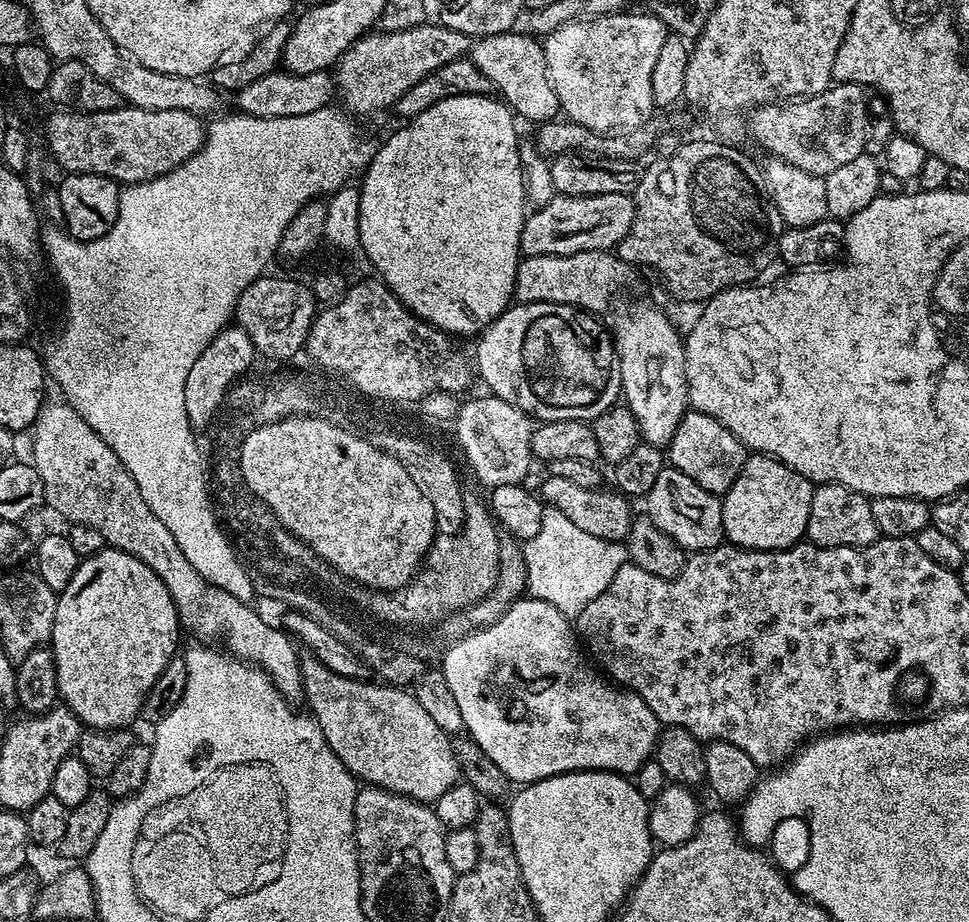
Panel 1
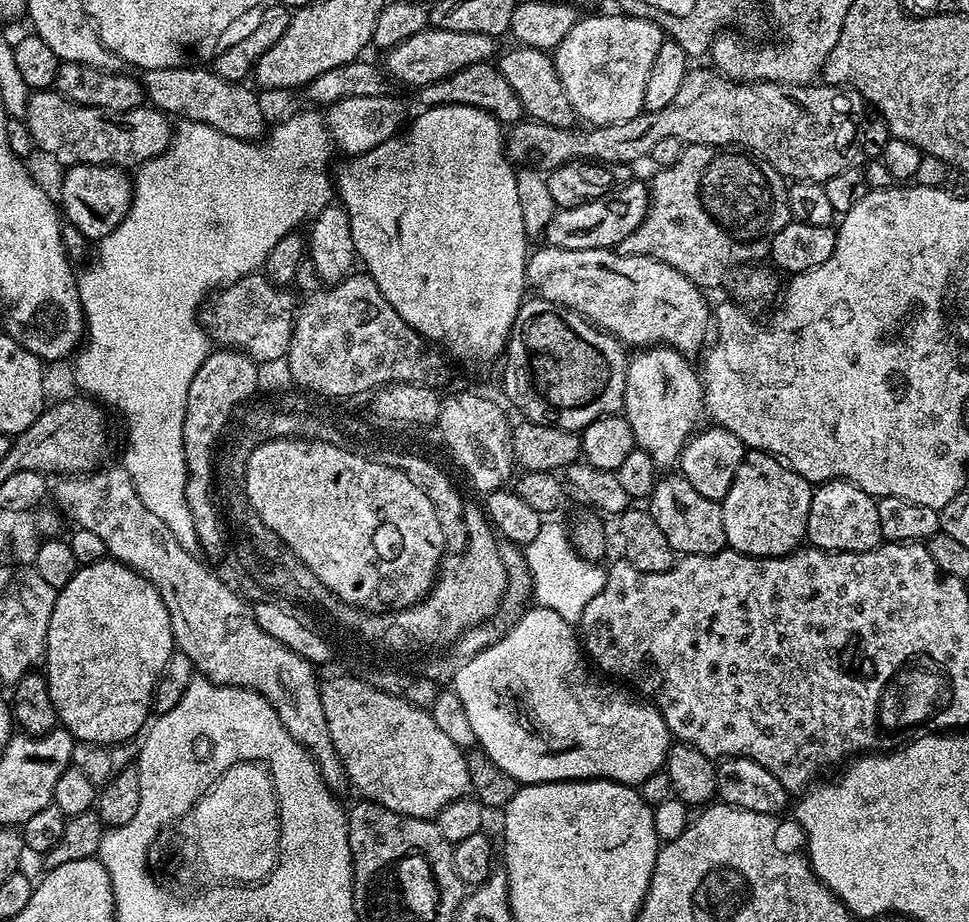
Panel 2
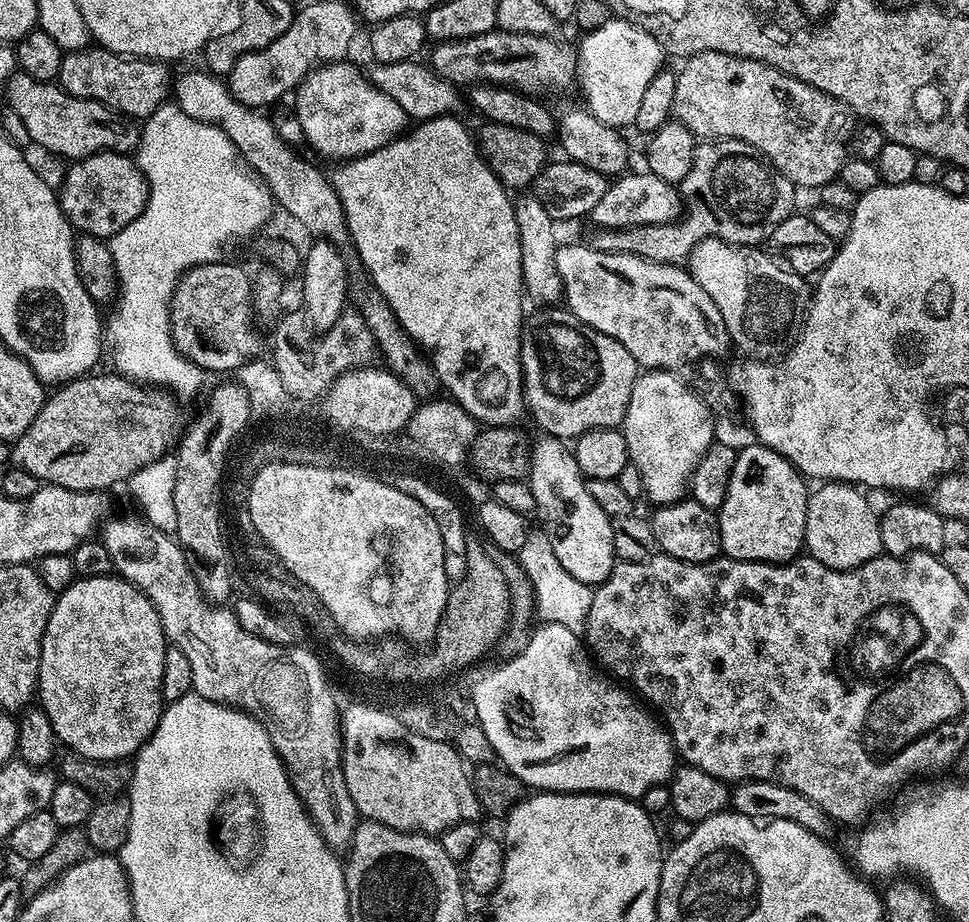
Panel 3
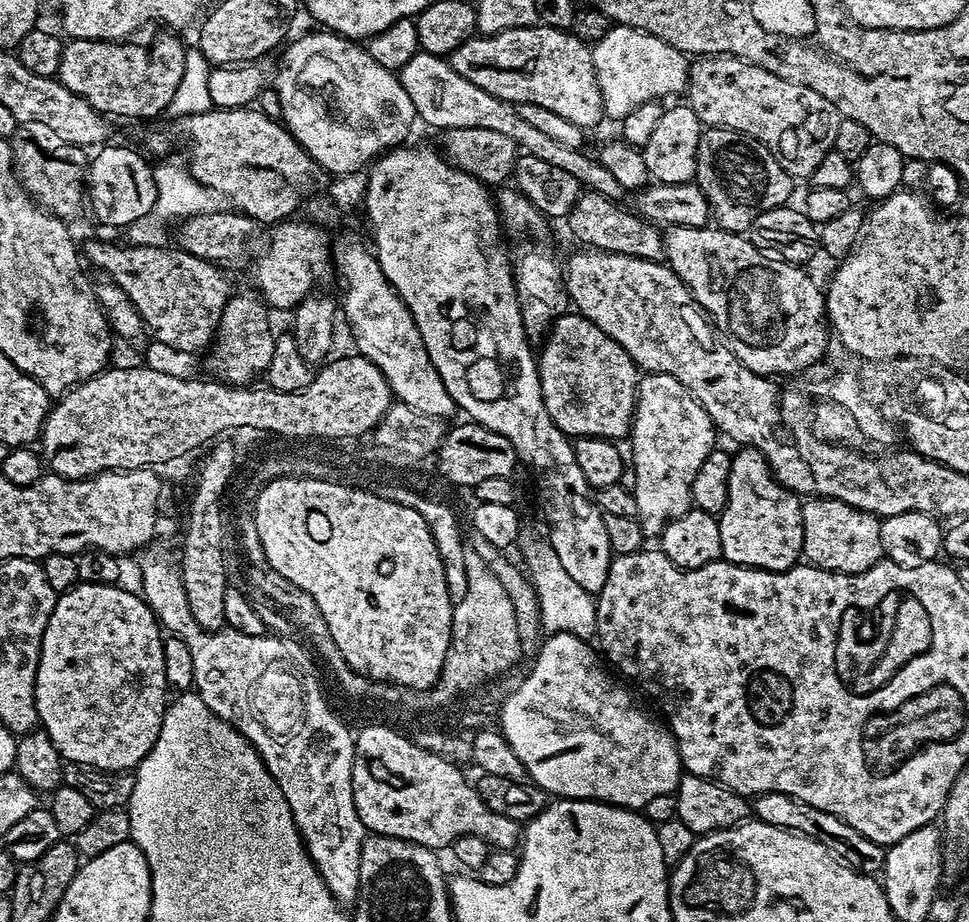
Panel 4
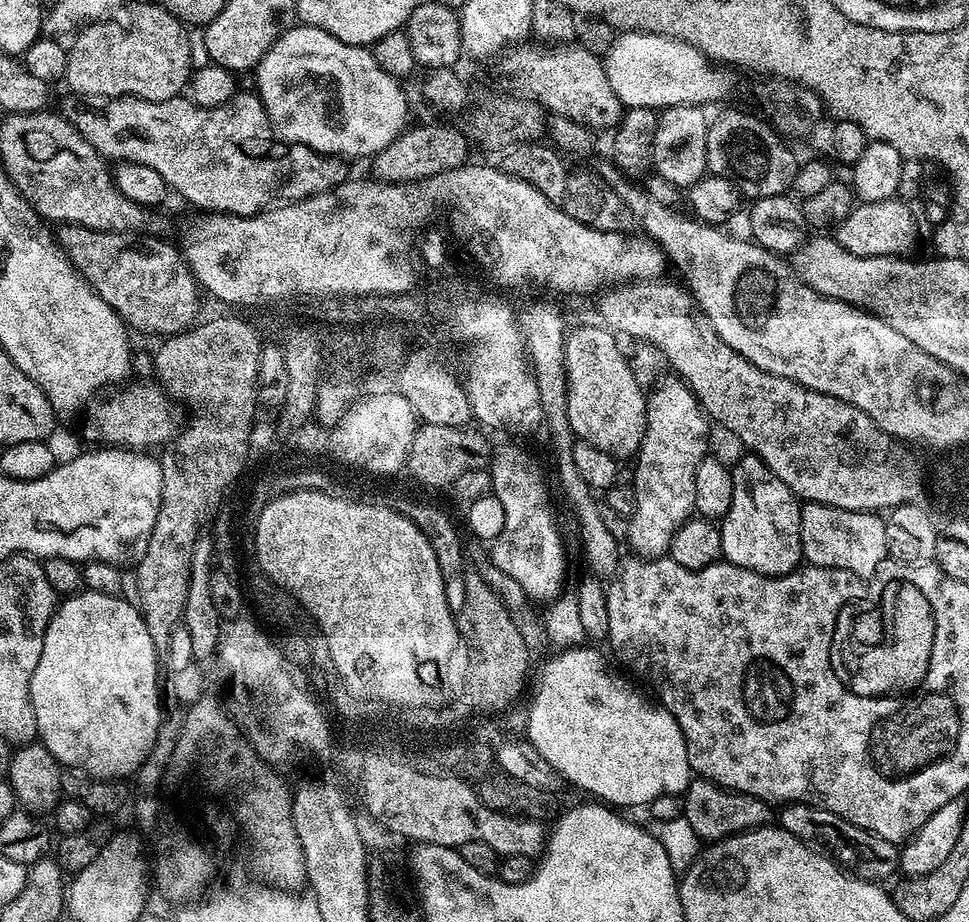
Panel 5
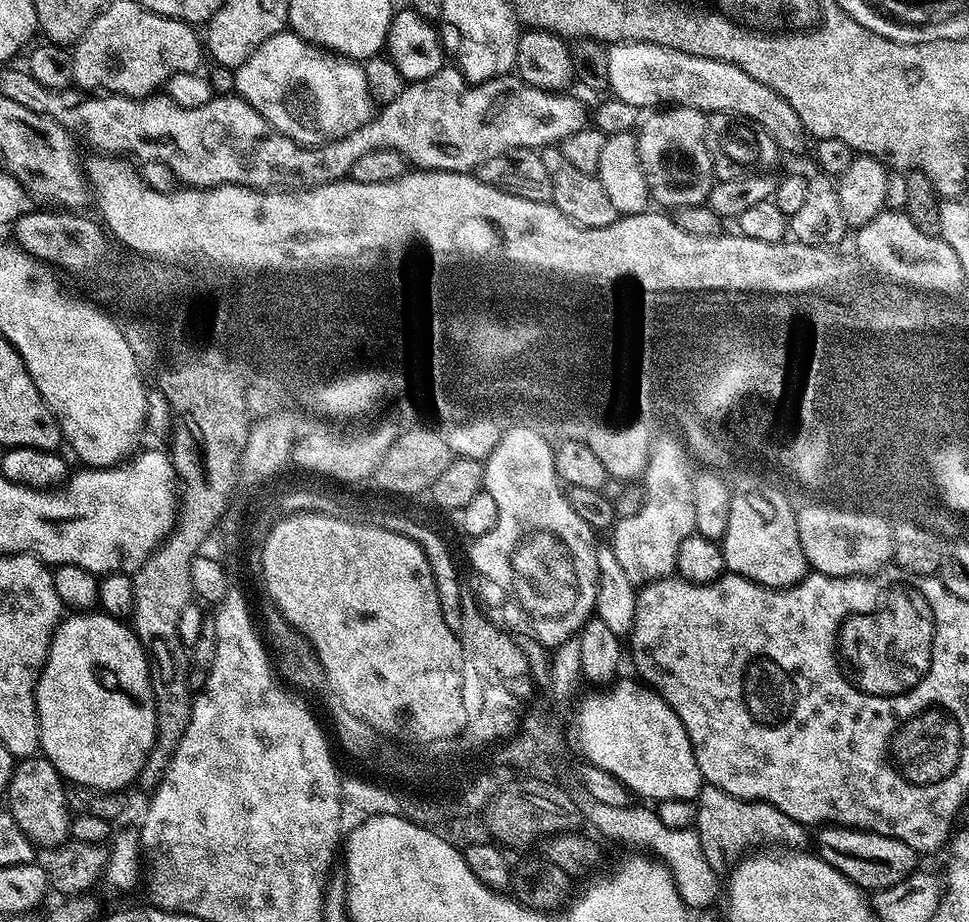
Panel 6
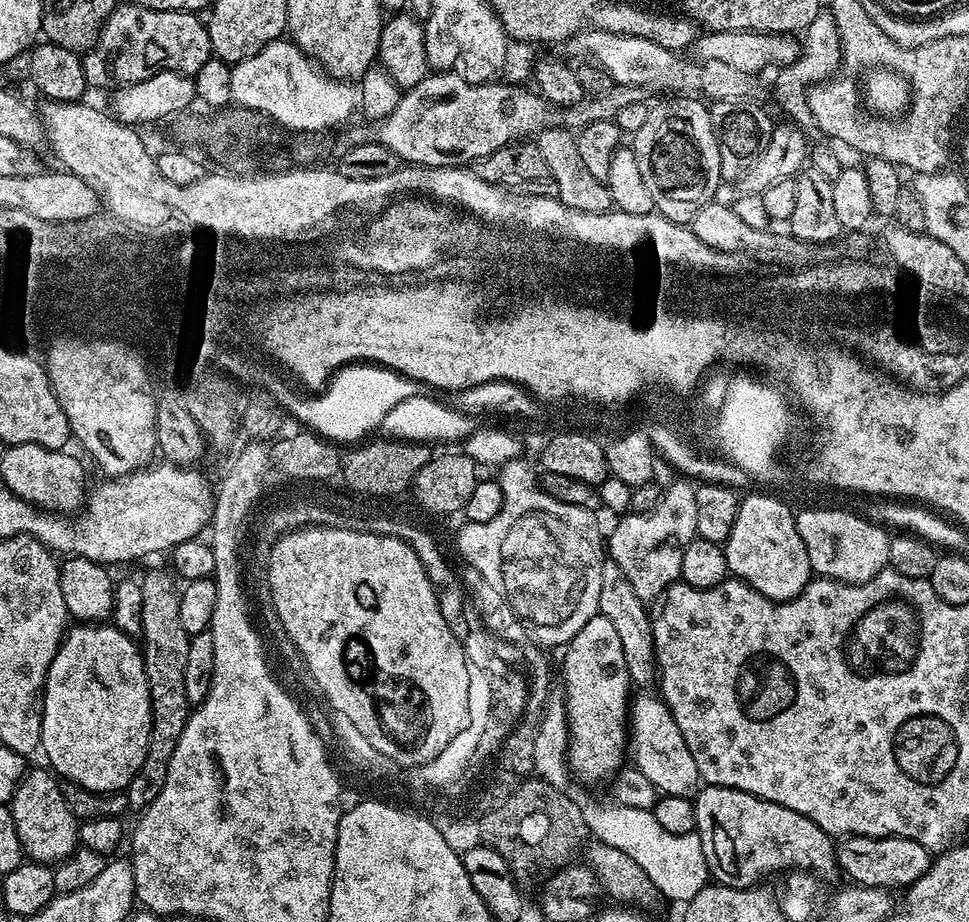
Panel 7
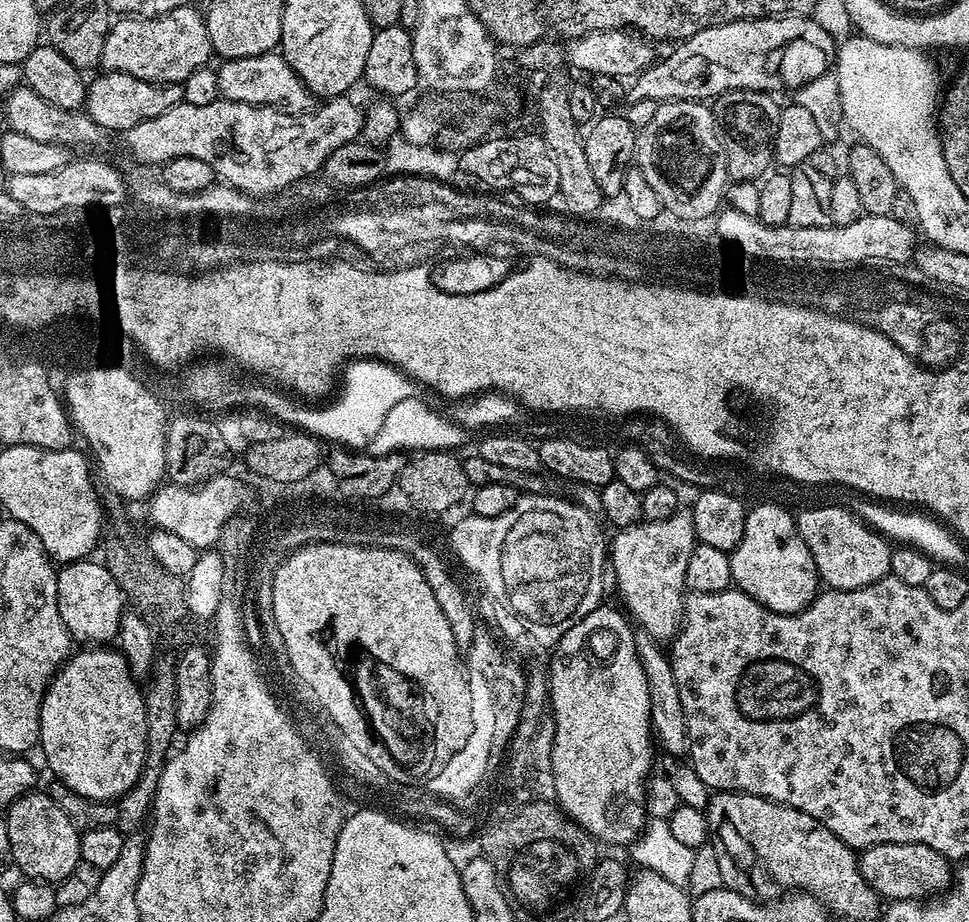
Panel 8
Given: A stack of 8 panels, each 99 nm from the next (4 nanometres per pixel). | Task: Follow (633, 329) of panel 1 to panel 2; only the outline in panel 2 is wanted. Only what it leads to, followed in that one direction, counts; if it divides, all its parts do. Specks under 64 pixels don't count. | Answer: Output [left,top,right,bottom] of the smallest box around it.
[622,346,706,470]

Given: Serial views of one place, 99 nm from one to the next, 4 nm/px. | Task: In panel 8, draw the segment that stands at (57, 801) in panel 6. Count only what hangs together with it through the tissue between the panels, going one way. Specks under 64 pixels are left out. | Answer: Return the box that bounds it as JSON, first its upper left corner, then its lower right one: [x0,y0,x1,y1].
[6,790,81,882]

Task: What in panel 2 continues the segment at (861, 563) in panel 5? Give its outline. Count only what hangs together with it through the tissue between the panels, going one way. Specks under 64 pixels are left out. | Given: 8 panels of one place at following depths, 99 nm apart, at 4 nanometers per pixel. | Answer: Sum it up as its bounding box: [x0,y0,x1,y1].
[806,480,882,552]

